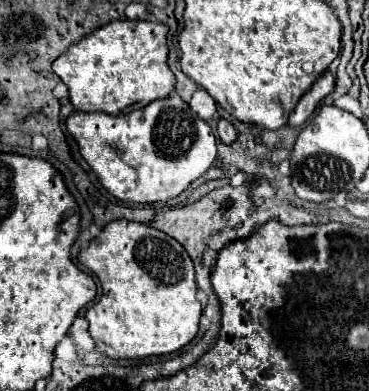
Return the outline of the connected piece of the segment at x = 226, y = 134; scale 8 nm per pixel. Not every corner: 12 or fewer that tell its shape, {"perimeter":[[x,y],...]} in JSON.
{"perimeter":[[218,120],[218,136],[230,142],[238,136],[230,120]]}

